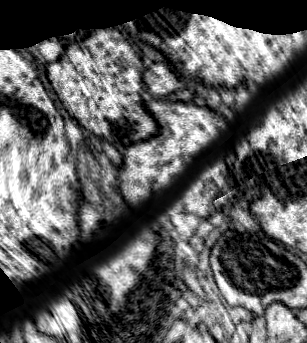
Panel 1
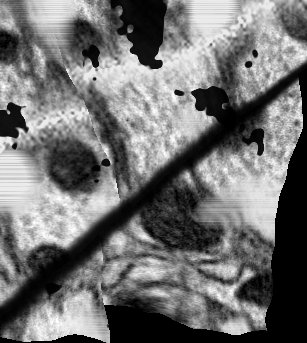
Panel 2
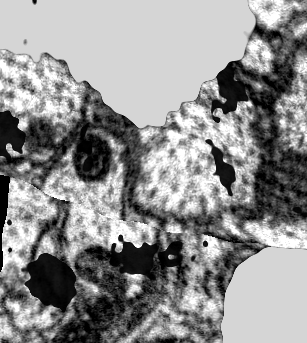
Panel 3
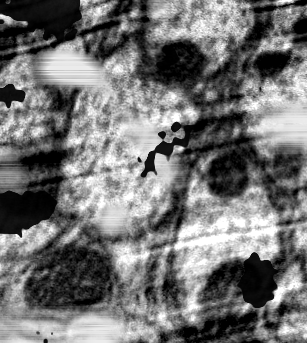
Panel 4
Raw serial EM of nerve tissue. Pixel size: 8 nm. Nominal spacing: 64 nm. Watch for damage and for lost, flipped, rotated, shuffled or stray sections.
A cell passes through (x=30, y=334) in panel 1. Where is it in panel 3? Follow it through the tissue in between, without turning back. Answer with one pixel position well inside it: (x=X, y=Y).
(x=1, y=332)

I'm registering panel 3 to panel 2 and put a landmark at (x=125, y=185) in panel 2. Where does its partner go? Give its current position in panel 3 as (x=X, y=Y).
(x=132, y=205)

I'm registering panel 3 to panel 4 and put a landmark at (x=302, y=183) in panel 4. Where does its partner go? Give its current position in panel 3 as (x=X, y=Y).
(x=27, y=159)

